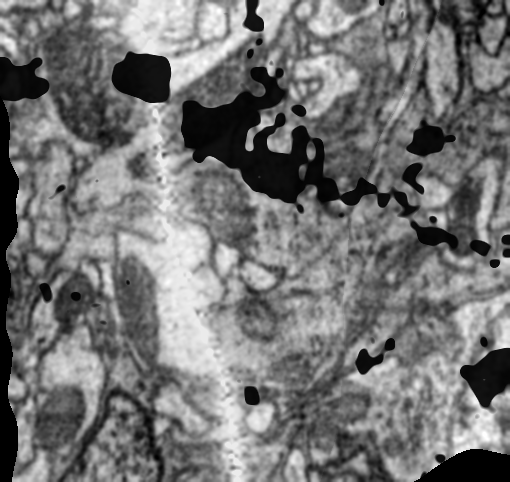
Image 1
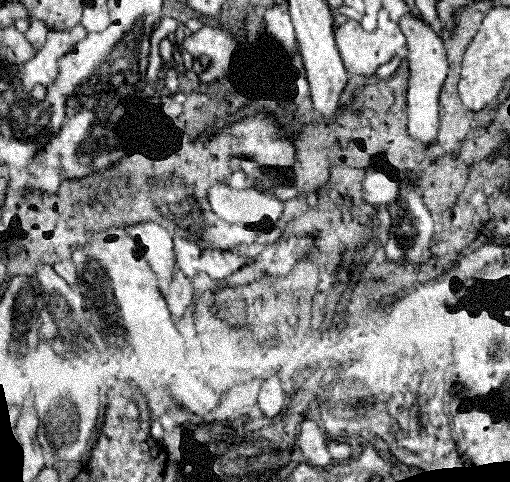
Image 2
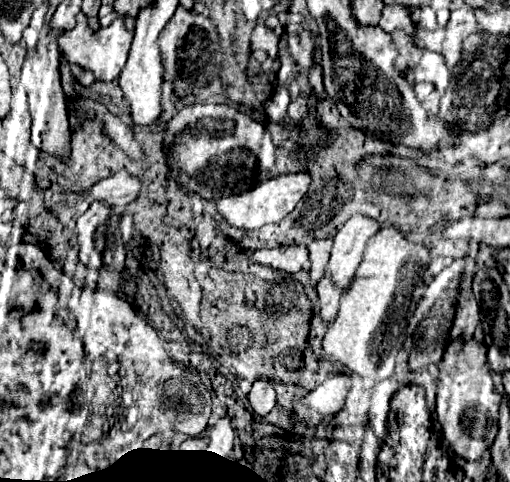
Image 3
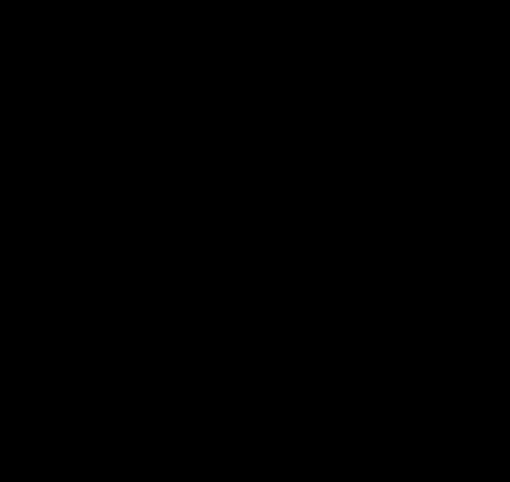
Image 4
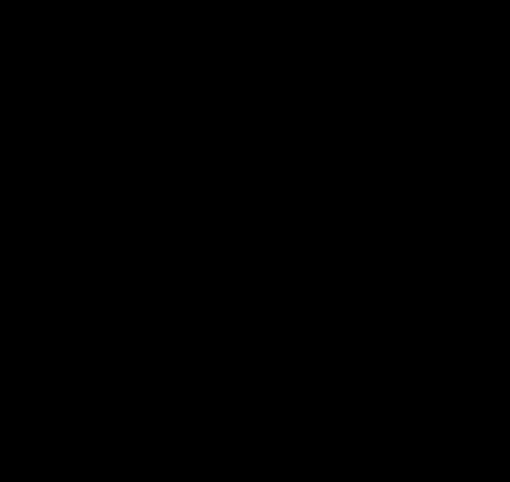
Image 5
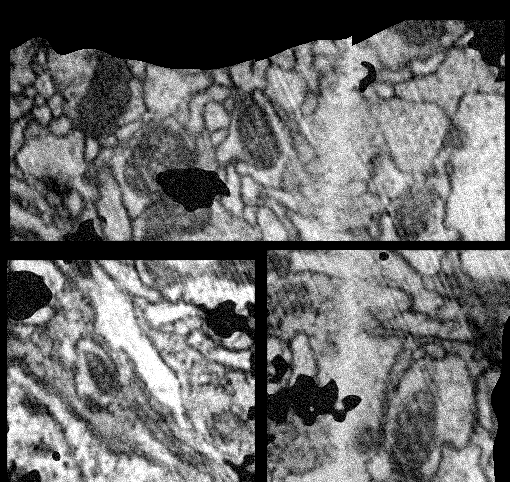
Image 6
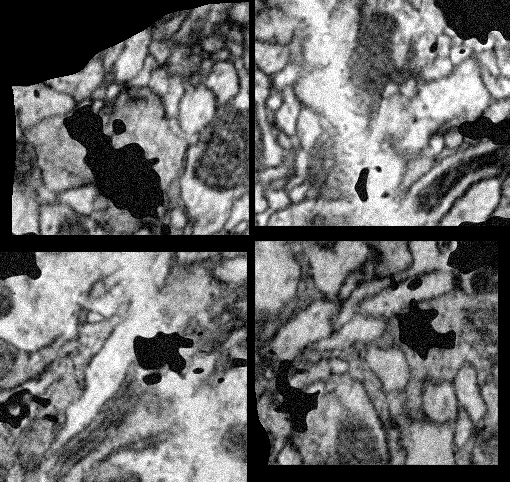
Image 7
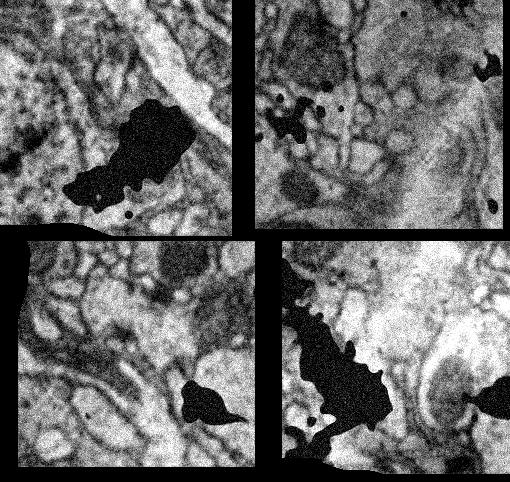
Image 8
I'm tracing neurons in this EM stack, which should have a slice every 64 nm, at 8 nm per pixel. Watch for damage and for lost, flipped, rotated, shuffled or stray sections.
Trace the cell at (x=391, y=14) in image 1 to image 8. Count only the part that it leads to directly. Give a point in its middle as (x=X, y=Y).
(x=243, y=249)

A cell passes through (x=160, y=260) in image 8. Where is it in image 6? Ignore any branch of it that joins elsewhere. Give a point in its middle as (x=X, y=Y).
(x=100, y=96)

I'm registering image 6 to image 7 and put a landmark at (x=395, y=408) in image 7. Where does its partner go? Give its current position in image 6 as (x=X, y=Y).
(x=368, y=401)

